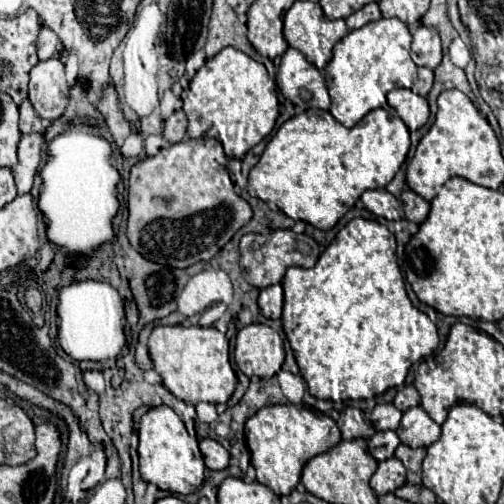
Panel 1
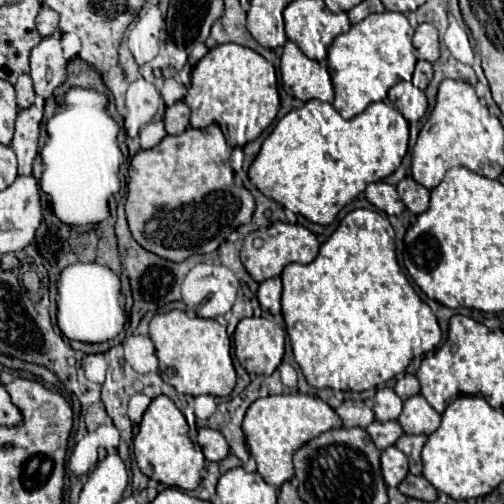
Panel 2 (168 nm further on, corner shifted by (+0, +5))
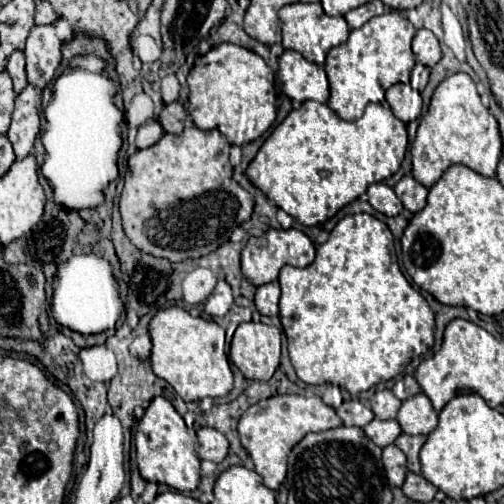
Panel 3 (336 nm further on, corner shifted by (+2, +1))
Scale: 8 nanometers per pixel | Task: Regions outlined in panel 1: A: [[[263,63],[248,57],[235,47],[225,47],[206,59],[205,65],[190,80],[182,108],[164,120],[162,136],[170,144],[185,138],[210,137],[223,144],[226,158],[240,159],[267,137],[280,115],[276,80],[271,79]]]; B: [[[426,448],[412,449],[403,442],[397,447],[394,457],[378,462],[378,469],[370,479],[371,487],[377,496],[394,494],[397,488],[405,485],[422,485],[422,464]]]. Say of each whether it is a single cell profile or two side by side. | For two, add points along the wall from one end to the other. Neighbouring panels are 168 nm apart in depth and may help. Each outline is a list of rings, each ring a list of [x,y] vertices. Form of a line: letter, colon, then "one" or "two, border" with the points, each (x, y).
A: two, border (181, 108), (187, 120), (186, 135), (188, 137)
B: two, border (394, 457), (404, 467), (406, 481)

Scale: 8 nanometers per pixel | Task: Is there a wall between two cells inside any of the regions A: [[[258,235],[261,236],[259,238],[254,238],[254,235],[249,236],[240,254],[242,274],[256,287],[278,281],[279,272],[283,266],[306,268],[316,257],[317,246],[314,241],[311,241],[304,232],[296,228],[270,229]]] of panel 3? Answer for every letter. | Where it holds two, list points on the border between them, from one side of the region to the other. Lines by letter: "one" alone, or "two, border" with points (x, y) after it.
A: one

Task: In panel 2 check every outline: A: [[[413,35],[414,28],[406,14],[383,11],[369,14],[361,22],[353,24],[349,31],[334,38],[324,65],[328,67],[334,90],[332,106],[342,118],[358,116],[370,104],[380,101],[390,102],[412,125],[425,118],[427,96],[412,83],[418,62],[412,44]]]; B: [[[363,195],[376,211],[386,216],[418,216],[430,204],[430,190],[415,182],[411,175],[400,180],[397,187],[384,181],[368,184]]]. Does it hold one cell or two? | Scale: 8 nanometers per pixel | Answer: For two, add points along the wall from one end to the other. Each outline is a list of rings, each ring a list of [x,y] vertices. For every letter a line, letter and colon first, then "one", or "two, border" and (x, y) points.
A: two, border (411, 81), (397, 81), (387, 91), (388, 101)
B: two, border (396, 187), (395, 189), (407, 213)

